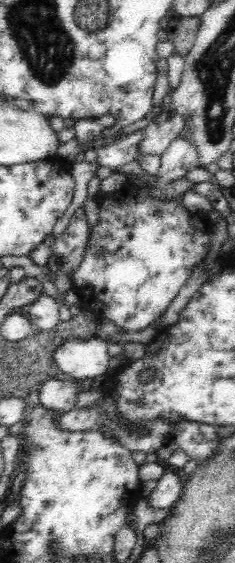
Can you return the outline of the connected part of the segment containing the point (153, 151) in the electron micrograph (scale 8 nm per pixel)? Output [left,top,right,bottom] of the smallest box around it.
[138,113,187,156]

